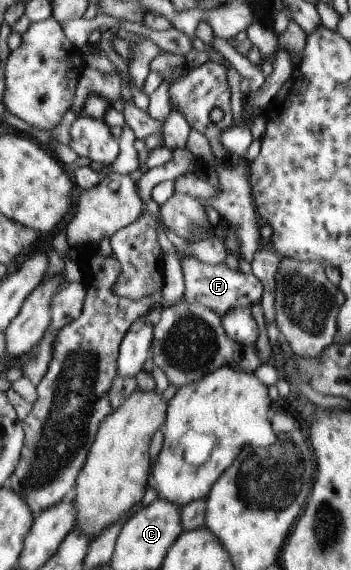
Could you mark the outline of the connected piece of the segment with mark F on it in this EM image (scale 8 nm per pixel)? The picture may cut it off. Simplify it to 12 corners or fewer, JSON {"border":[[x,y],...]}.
{"border":[[182,256],[184,300],[220,318],[266,291],[253,273]]}

